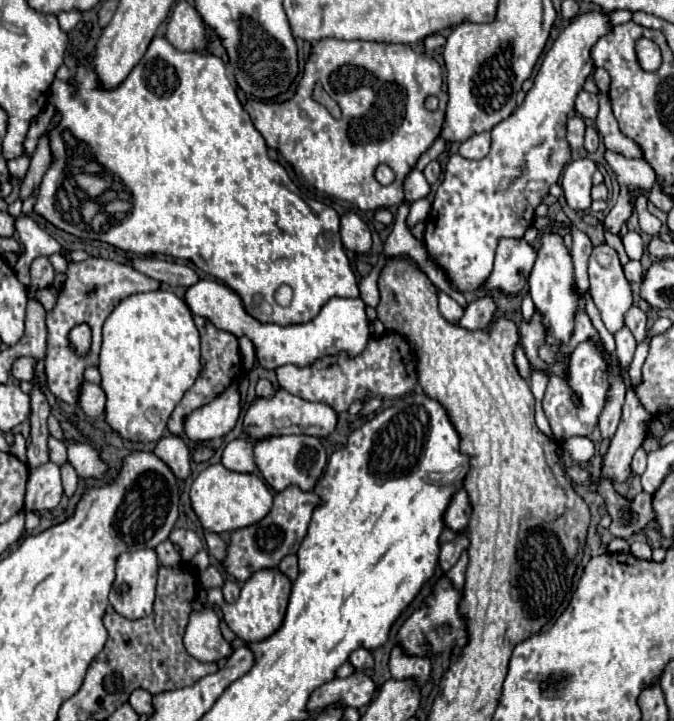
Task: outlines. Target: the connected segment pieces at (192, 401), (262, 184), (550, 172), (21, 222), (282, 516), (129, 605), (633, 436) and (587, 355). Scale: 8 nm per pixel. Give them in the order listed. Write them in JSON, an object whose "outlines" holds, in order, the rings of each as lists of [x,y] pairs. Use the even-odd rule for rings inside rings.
{"outlines":[[[[194,316],[196,328],[200,330],[200,342],[202,342],[202,372],[198,376],[198,380],[194,382],[194,386],[184,394],[184,398],[176,404],[172,416],[167,422],[167,429],[173,435],[181,435],[184,430],[184,420],[192,410],[208,404],[210,400],[214,400],[218,394],[222,394],[232,382],[234,378],[240,374],[242,370],[242,358],[238,356],[238,338],[226,330],[218,330],[214,328],[214,324],[202,316]]],[[[154,36],[146,54],[142,56],[142,60],[138,62],[138,66],[132,68],[132,72],[128,74],[128,78],[112,90],[102,88],[94,68],[92,68],[92,58],[84,56],[78,62],[78,68],[74,72],[74,82],[52,82],[50,86],[50,102],[56,106],[58,114],[60,114],[60,122],[48,132],[48,140],[50,140],[50,152],[52,156],[56,156],[50,162],[50,168],[46,170],[40,186],[38,186],[38,194],[36,194],[36,204],[34,204],[34,212],[40,214],[42,218],[46,218],[50,224],[54,224],[56,228],[74,234],[78,238],[88,238],[88,240],[100,240],[106,244],[112,244],[124,252],[134,252],[134,254],[168,254],[172,258],[184,258],[184,260],[192,260],[198,268],[202,268],[206,274],[226,282],[232,290],[236,290],[240,294],[240,298],[244,300],[244,308],[246,312],[256,318],[262,324],[278,324],[278,326],[290,326],[290,324],[304,324],[310,322],[320,308],[334,296],[338,298],[358,298],[358,284],[356,278],[350,270],[350,262],[344,254],[344,246],[340,242],[340,216],[334,208],[326,206],[321,202],[307,198],[300,192],[297,186],[292,182],[290,176],[286,174],[286,170],[278,164],[272,162],[266,154],[266,142],[262,138],[262,134],[254,128],[248,112],[242,108],[234,86],[230,84],[228,76],[226,76],[226,68],[224,62],[214,56],[214,54],[202,54],[198,50],[194,52],[180,52],[176,50],[164,36]],[[68,156],[84,156],[84,168],[78,168]],[[80,174],[88,174],[88,176],[110,176],[112,186],[108,186],[108,190],[116,192],[116,200],[102,204],[102,212],[94,214],[92,220],[84,220],[80,216],[80,208],[78,210],[66,210],[66,206],[72,204],[72,196],[78,196],[78,204],[80,204],[80,186],[76,182],[76,178]],[[48,184],[58,184],[54,186],[54,192],[48,190]],[[280,284],[288,284],[294,290],[294,298],[292,304],[288,308],[282,308],[276,300],[274,300],[274,292]]],[[[602,12],[572,18],[544,56],[524,102],[492,128],[492,148],[488,156],[482,160],[466,160],[460,154],[452,154],[448,158],[444,180],[436,188],[432,210],[426,218],[424,248],[428,258],[444,270],[456,290],[478,290],[492,272],[498,240],[524,236],[536,218],[536,206],[542,204],[548,188],[558,182],[564,166],[570,162],[570,146],[566,142],[568,114],[574,110],[574,100],[584,80],[592,74],[590,48],[610,28]],[[504,178],[516,182],[502,192],[502,196],[496,196]]],[[[18,216],[14,220],[14,226],[20,236],[20,244],[24,248],[14,266],[14,272],[20,282],[30,282],[30,274],[28,274],[30,262],[46,252],[64,252],[64,248],[28,216]]],[[[288,486],[286,490],[278,492],[276,502],[266,518],[262,518],[252,526],[234,530],[230,534],[222,568],[238,582],[246,582],[254,572],[262,568],[276,568],[286,554],[298,552],[298,546],[306,536],[306,528],[316,506],[318,506],[318,496],[314,492],[304,492],[298,486]]],[[[136,550],[136,552],[122,552],[116,560],[116,580],[110,590],[110,604],[112,608],[128,618],[128,620],[138,620],[144,616],[150,616],[152,604],[154,604],[154,594],[156,594],[156,576],[158,576],[158,558],[154,550]]],[[[628,388],[620,426],[618,426],[616,436],[612,438],[608,452],[604,456],[602,478],[618,480],[618,482],[624,482],[628,478],[632,456],[642,446],[642,440],[646,438],[650,418],[652,416],[638,402],[634,388]]],[[[584,340],[578,344],[578,348],[570,356],[570,366],[568,366],[568,380],[552,376],[548,380],[548,388],[544,394],[544,412],[546,418],[552,426],[554,438],[558,442],[566,442],[572,436],[588,436],[598,424],[598,414],[604,408],[606,402],[606,392],[608,392],[608,364],[604,360],[604,354],[598,350],[598,344],[594,340]],[[576,392],[582,400],[580,406],[574,406],[570,402],[570,394]]]]}

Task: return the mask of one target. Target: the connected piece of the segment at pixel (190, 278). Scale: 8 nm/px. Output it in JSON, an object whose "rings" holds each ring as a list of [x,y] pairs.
{"rings":[[[136,258],[130,262],[130,266],[134,266],[136,270],[144,272],[150,278],[156,278],[160,282],[166,282],[170,286],[184,286],[190,288],[194,286],[200,278],[198,274],[184,264],[176,264],[176,262],[168,262],[168,260],[154,260],[154,258]]]}

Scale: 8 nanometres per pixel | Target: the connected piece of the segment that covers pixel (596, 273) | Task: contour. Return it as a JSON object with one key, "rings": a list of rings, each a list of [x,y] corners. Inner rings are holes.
{"rings":[[[608,244],[594,246],[594,250],[590,254],[590,262],[588,262],[588,278],[590,278],[590,294],[594,298],[596,308],[600,310],[602,322],[610,334],[616,334],[624,326],[624,314],[632,306],[632,290],[630,290],[628,280],[624,278],[622,264],[620,264],[614,248],[610,248]]]}

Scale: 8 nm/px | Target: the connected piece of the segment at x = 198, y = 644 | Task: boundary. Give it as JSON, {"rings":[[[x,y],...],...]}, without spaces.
{"rings":[[[210,606],[204,610],[194,610],[190,614],[186,632],[184,632],[184,646],[200,662],[216,662],[224,656],[232,654],[230,644],[222,638],[218,628],[220,618]]]}

